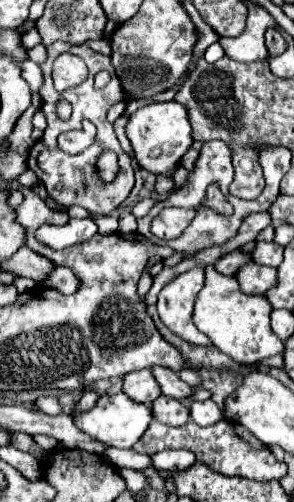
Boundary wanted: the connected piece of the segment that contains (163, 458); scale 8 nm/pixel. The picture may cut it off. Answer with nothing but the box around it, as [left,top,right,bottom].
[152,450,196,472]

